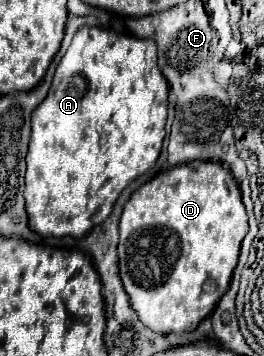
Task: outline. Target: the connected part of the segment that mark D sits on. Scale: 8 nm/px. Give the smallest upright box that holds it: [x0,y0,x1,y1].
[118,160,248,334]

